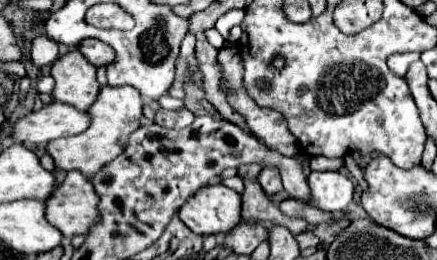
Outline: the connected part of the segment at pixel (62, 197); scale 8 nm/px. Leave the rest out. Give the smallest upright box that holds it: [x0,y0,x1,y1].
[46,171,98,243]

